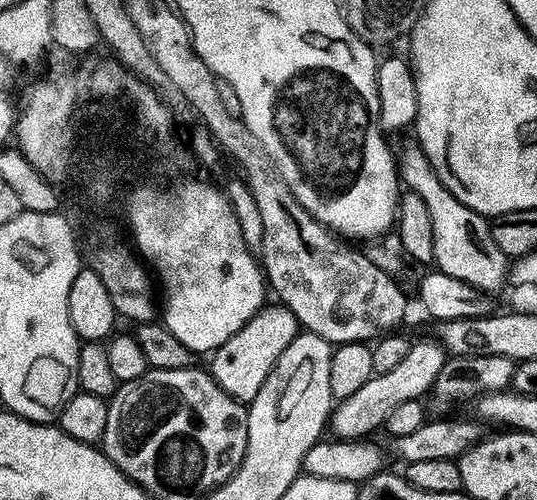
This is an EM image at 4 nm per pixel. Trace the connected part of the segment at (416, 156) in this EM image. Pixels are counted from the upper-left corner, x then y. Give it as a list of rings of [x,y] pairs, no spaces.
[[[411,140],[402,151],[397,151],[396,165],[401,185],[416,192],[420,200],[424,200],[428,216],[432,218],[433,265],[441,273],[475,291],[490,292],[486,290],[496,289],[507,275],[508,259],[500,252],[500,248],[496,248],[496,240],[492,240],[487,215],[477,214],[468,208],[468,204],[456,200],[448,188],[444,188],[440,176],[436,176],[436,168],[432,168],[428,156],[417,141]]]

